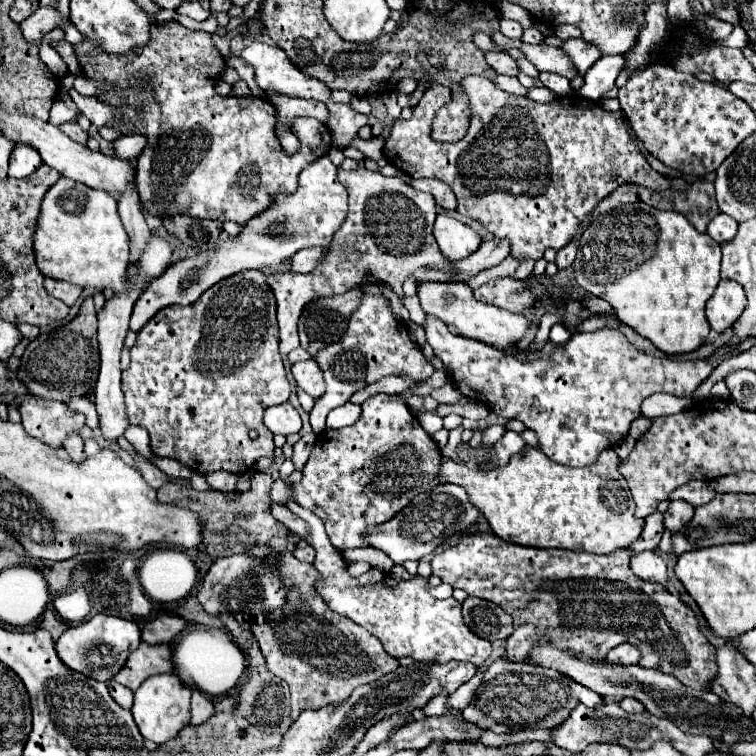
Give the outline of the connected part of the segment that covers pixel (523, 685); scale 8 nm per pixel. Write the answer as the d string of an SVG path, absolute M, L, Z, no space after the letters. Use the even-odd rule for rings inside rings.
M497 658L487 666L483 684L479 686L473 702L469 704L469 720L497 734L555 728L569 716L569 712L579 702L583 702L587 708L597 708L603 700L599 694L591 692L589 688L569 680L567 676L555 670L529 666L529 664L513 664L513 662L507 662L505 658ZM477 700L483 700L483 708ZM471 706L477 706L477 714L473 714Z

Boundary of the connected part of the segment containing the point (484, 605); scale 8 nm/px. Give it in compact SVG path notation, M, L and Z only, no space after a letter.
M469 596L463 602L463 618L465 624L483 640L495 642L505 640L513 632L511 616L501 610L497 604Z

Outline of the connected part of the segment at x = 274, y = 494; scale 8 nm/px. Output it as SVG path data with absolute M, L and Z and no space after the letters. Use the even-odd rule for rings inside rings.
M277 479L273 483L269 495L272 501L285 506L290 493L290 487L288 485L286 486L283 480Z

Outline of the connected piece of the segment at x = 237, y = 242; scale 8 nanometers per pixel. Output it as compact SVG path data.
M321 156L299 174L299 188L295 194L277 196L273 208L269 208L267 212L255 216L249 224L245 224L239 236L219 244L211 252L203 252L169 266L157 280L153 280L153 284L149 284L149 288L143 290L133 308L131 330L139 332L149 322L149 318L153 318L161 308L173 304L177 306L193 304L207 288L211 288L213 284L217 284L227 276L233 276L249 268L279 266L281 262L287 262L301 248L329 246L333 234L345 222L345 216L347 216L347 190L337 180L337 166L329 160L329 156Z

